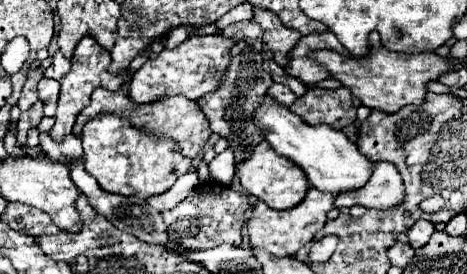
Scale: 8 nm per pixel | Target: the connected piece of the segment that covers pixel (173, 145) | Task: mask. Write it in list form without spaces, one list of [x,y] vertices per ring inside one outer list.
[[[115,113],[97,115],[87,121],[81,131],[81,141],[85,151],[85,169],[107,193],[147,199],[171,189],[177,177],[191,169],[191,159],[179,153],[177,141],[157,133],[145,133]]]

